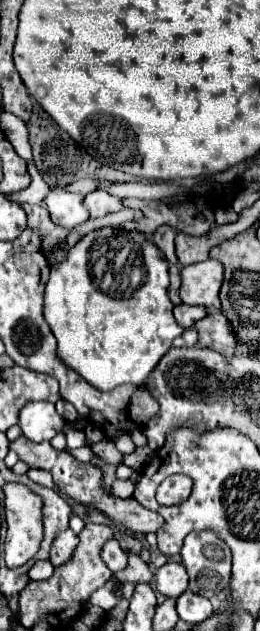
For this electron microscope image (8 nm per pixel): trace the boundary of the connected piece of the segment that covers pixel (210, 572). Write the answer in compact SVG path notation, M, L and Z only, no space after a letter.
M212 531L190 533L184 539L182 563L190 575L190 589L202 597L216 597L230 583L232 555L228 545Z

